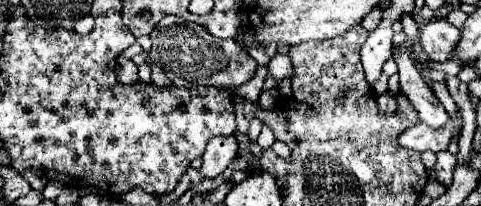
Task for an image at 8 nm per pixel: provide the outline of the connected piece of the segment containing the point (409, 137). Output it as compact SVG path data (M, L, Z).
M457 117L457 119L449 119L449 123L445 123L443 127L439 129L433 129L425 123L417 123L415 127L403 131L403 135L399 135L399 143L407 149L417 149L417 151L447 151L451 139L459 139L461 135L461 127L463 127L463 121Z

